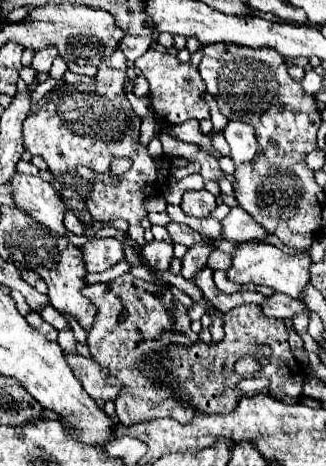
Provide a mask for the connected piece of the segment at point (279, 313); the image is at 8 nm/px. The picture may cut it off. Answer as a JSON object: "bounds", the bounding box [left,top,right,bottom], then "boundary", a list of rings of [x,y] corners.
{"bounds":[262,293,310,319],"boundary":[[[274,293],[270,297],[270,301],[266,305],[262,305],[262,311],[268,317],[278,317],[278,319],[294,319],[302,311],[310,313],[308,307],[300,299],[292,299],[286,293]]]}

